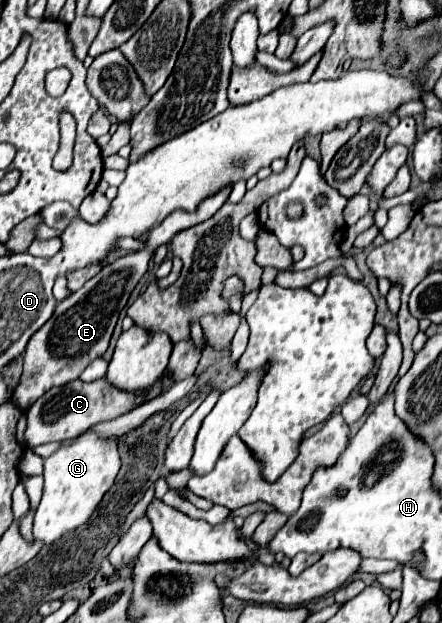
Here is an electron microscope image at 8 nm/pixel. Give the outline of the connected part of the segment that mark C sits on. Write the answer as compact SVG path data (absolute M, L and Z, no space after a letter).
M167 370L163 372L163 376L155 382L155 386L151 386L151 390L147 390L145 394L137 392L125 392L119 390L115 386L111 386L107 382L107 378L99 378L95 382L83 382L83 380L73 380L65 386L59 388L51 388L47 394L43 394L41 398L37 398L37 402L27 410L27 430L25 430L25 442L27 446L39 446L45 442L65 442L65 440L73 440L77 436L81 436L83 432L87 432L91 426L99 424L99 422L107 422L113 418L119 418L131 410L135 410L137 406L157 398L163 394L163 378L167 376Z

